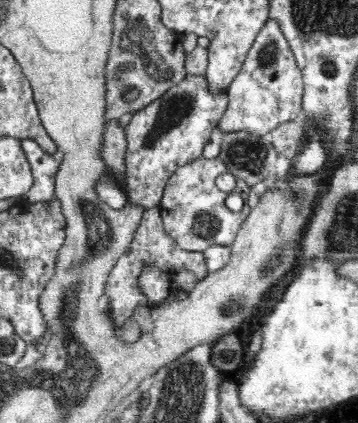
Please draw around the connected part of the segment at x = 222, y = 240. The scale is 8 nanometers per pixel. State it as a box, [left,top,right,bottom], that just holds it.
[160,157,251,251]

